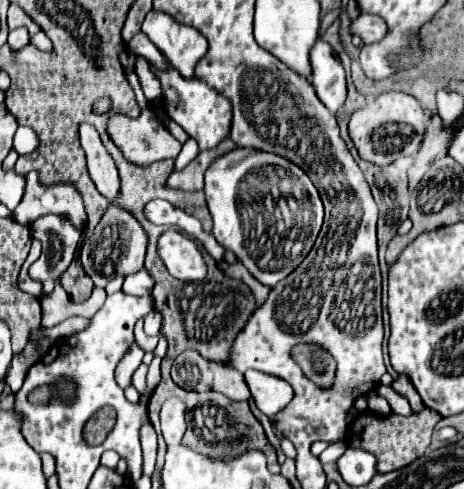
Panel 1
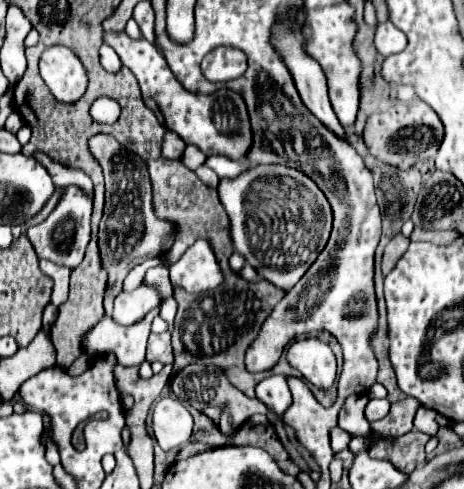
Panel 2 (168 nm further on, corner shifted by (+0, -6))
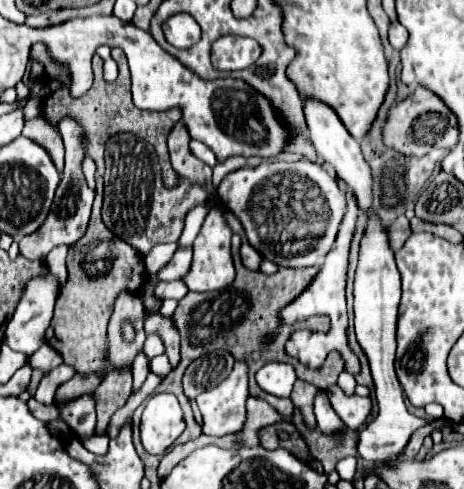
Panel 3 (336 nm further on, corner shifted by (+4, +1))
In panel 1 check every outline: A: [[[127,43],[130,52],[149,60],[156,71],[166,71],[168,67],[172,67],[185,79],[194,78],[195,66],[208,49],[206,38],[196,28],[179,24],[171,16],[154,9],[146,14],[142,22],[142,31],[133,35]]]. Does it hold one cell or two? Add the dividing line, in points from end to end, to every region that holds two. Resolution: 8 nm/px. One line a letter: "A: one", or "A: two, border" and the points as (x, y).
A: two, border (143, 31), (157, 49), (170, 66)

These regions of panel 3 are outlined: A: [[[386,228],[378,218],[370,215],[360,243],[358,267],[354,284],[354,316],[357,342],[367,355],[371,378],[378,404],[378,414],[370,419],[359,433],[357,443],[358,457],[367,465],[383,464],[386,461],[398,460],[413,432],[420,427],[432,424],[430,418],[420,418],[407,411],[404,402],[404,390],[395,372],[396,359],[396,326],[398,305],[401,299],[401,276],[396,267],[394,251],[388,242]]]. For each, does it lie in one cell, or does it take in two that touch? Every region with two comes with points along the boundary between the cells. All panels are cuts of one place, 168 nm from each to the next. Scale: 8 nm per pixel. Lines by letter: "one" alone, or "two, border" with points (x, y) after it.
A: one

